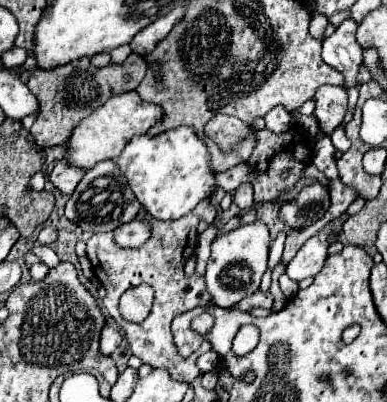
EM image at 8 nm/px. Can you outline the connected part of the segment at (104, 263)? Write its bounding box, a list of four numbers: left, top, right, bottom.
[87,198,215,382]

